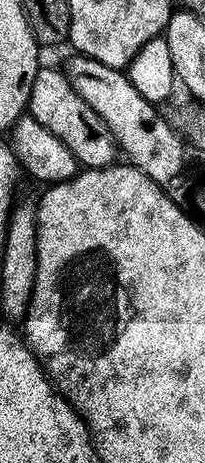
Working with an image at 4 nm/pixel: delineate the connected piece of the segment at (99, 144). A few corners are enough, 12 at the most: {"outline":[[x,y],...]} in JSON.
{"outline":[[40,66],[27,111],[80,168],[110,167],[115,139],[62,70]]}

